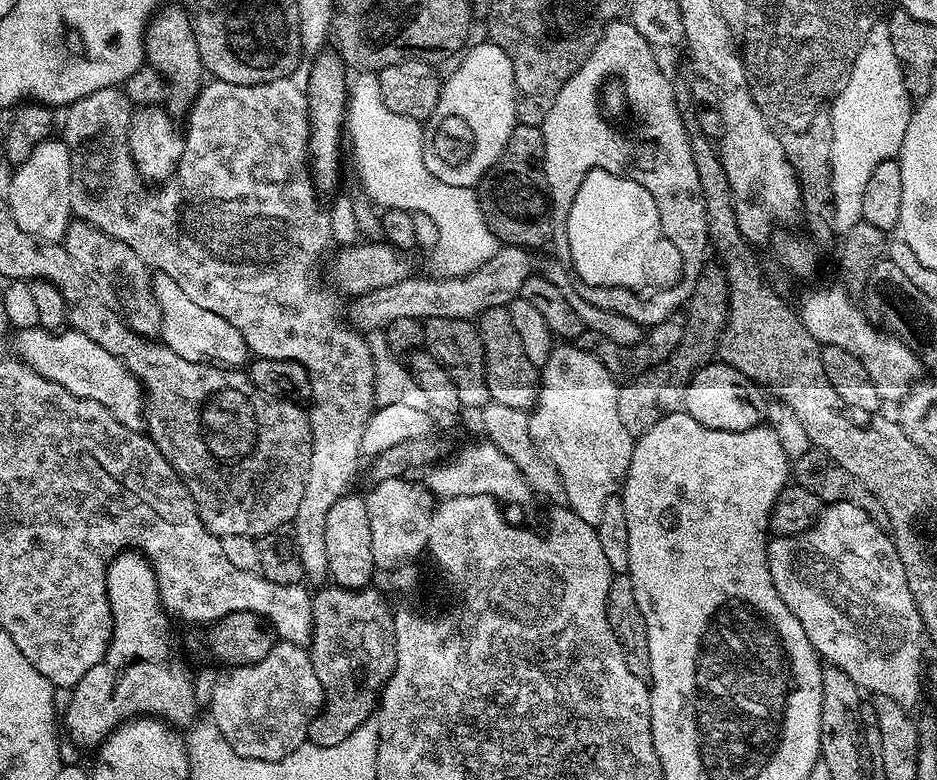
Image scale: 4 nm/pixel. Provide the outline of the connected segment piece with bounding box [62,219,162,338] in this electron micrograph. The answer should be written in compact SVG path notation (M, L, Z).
M73 219L62 243L70 258L74 258L74 262L84 272L88 283L122 317L130 331L149 338L161 335L160 307L152 289L153 273L142 262L142 258L138 258L138 254L126 246L126 242L110 238L110 234L90 226L85 220Z

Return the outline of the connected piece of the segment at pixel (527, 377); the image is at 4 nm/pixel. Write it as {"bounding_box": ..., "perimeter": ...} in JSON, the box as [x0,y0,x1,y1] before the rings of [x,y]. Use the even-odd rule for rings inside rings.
{"bounding_box":[478,309,542,410],"perimeter":[[[508,309],[486,310],[478,317],[478,327],[484,347],[489,397],[502,406],[514,406],[525,410],[535,408],[536,399],[540,396],[542,372],[534,366],[534,362],[530,362],[530,358],[526,358],[526,350],[522,350],[522,342],[514,330],[514,322],[510,322]]]}

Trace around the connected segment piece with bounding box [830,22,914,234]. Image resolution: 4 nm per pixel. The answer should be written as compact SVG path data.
M877 22L874 26L874 30L870 30L870 34L866 34L862 50L858 50L858 58L850 70L850 78L846 82L846 86L838 94L838 98L832 101L832 183L830 185L830 220L837 233L843 234L850 231L855 224L860 223L862 220L862 194L866 191L866 181L869 180L870 174L874 174L874 166L878 166L878 162L886 162L887 160L899 157L902 138L906 138L906 126L910 126L913 107L913 97L909 96L906 86L904 85L904 68L898 62L898 54L894 54L894 45L890 42L890 30L888 29L888 25L884 22Z

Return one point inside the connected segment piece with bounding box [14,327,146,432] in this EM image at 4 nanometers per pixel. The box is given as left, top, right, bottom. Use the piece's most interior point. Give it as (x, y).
(68, 357)

